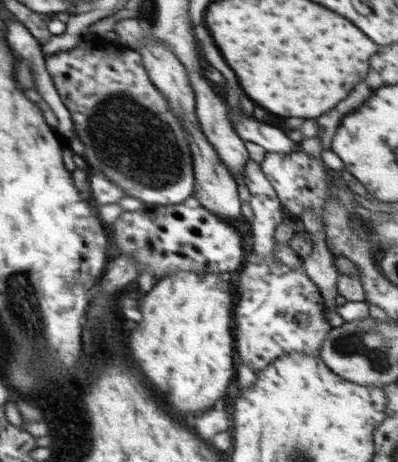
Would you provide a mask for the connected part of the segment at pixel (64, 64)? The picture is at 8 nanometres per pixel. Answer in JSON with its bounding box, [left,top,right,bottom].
[45,39,194,206]

